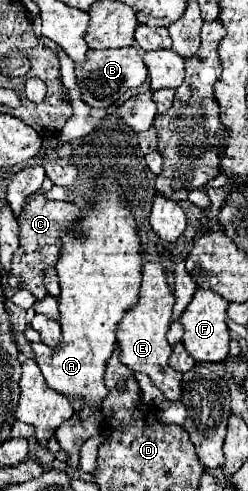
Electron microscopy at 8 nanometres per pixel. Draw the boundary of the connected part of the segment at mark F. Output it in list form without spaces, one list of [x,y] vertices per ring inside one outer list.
[[[202,287],[196,289],[194,299],[190,301],[190,305],[186,307],[186,311],[180,317],[180,323],[184,327],[182,343],[192,359],[196,359],[200,363],[206,363],[206,361],[218,363],[218,361],[226,359],[228,343],[230,343],[230,333],[226,327],[226,309],[228,309],[228,303],[220,295],[216,295],[214,291],[202,289]]]

